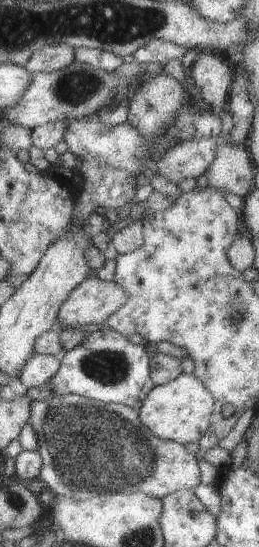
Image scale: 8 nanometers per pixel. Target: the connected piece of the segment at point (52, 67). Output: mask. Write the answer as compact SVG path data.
M54 43L48 47L42 47L32 53L32 57L24 63L24 68L29 72L50 73L59 69L64 69L75 60L73 47L61 43Z

